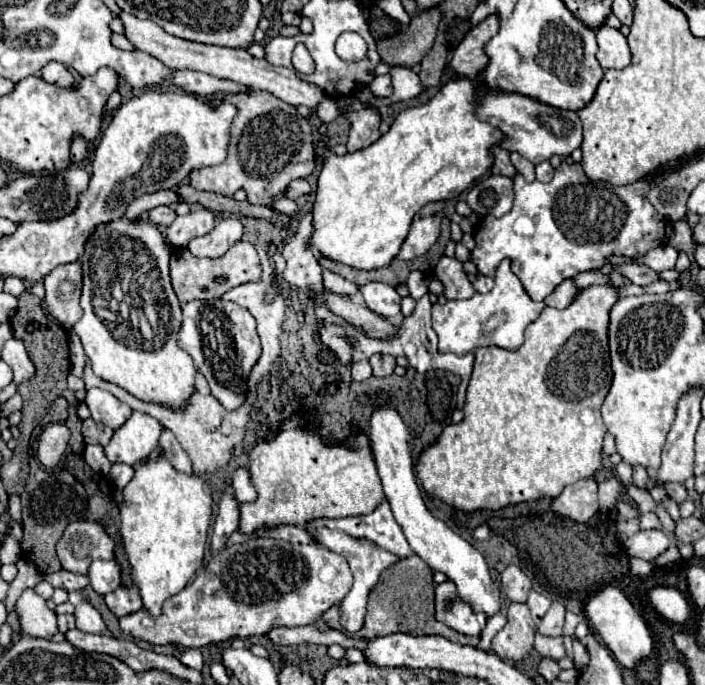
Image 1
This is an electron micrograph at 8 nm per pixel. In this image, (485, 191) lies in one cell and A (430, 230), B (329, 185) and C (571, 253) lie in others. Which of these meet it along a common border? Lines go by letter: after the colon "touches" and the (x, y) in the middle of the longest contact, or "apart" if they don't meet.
A: apart
B: touches (472, 184)
C: touches (510, 208)

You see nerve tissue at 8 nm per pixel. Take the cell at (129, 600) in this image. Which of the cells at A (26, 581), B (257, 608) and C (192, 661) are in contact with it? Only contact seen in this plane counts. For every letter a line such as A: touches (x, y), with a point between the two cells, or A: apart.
A: apart
B: touches (131, 613)
C: apart

